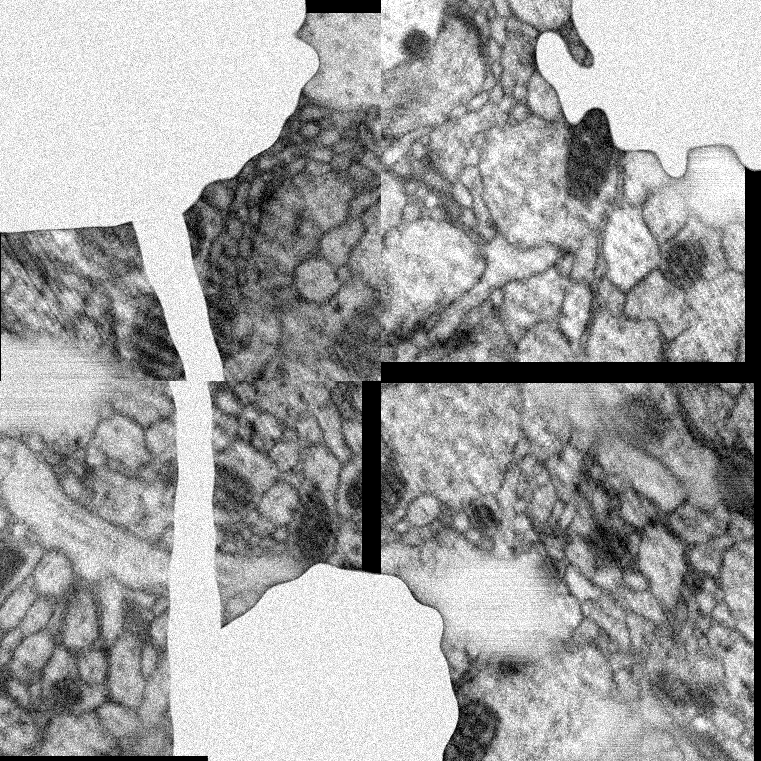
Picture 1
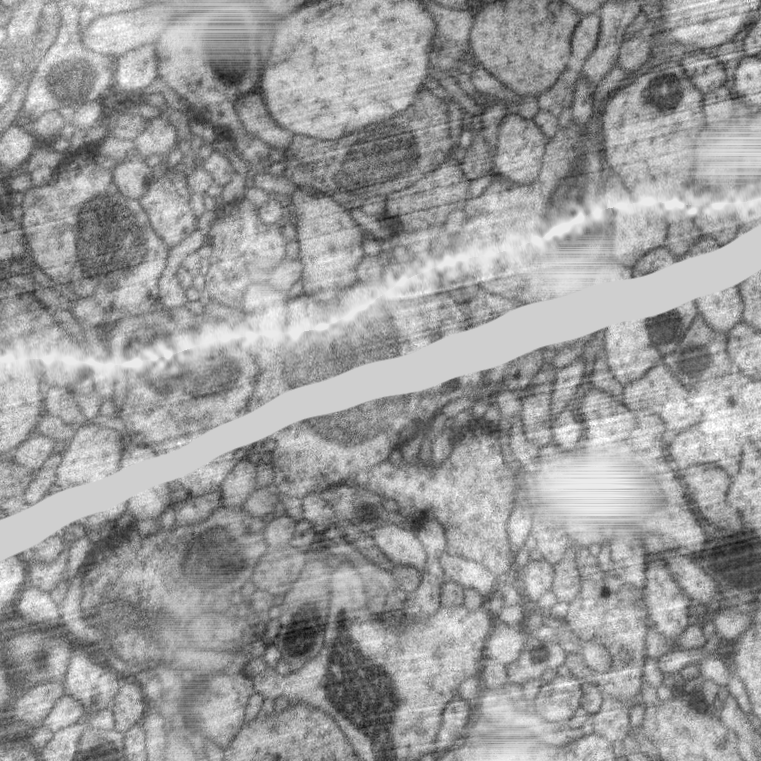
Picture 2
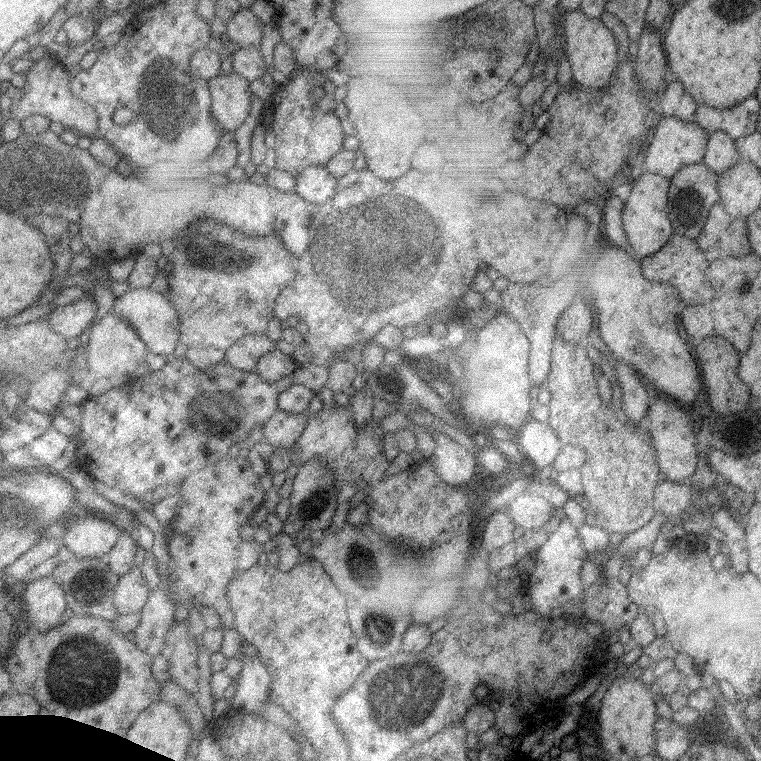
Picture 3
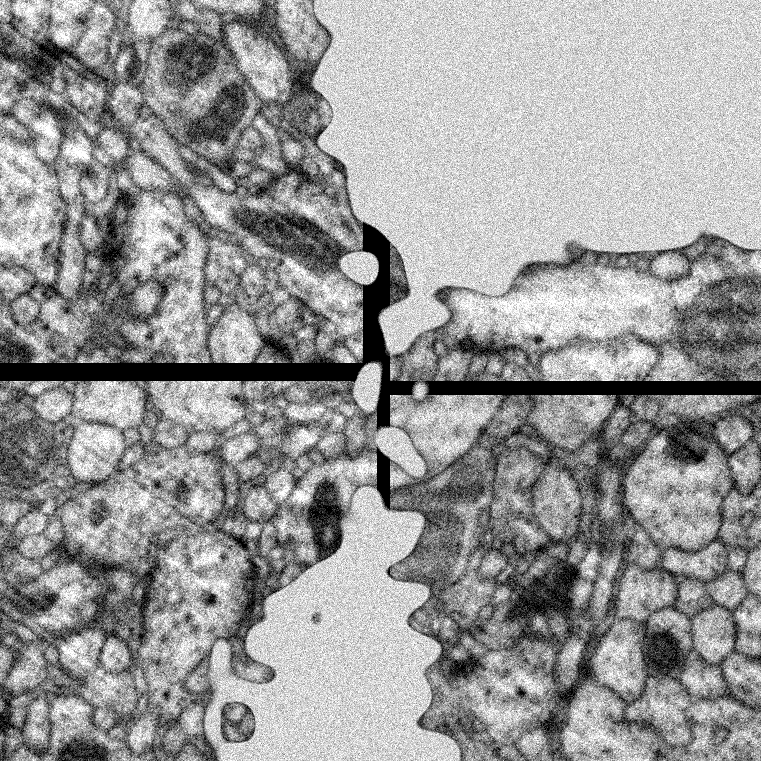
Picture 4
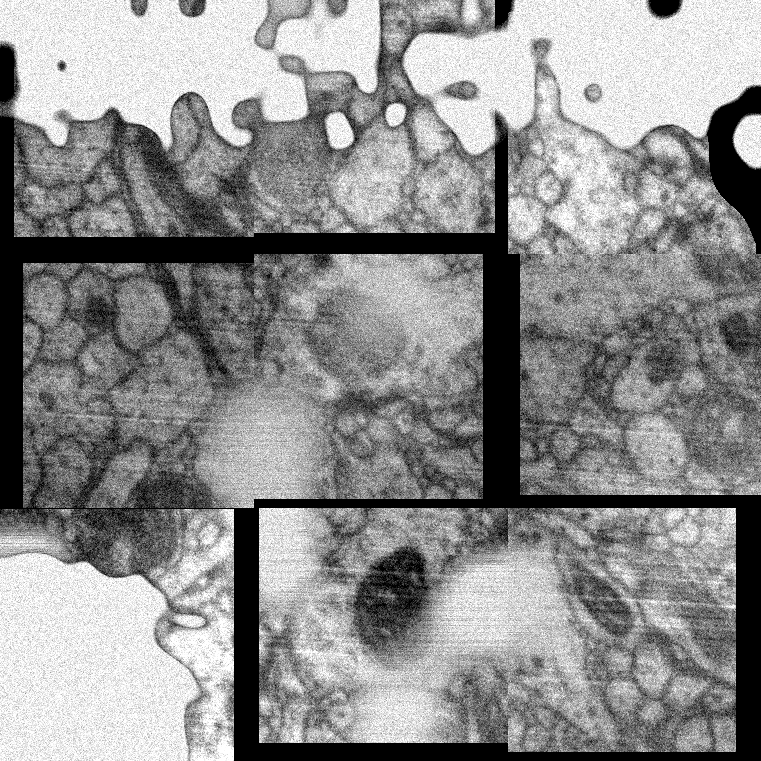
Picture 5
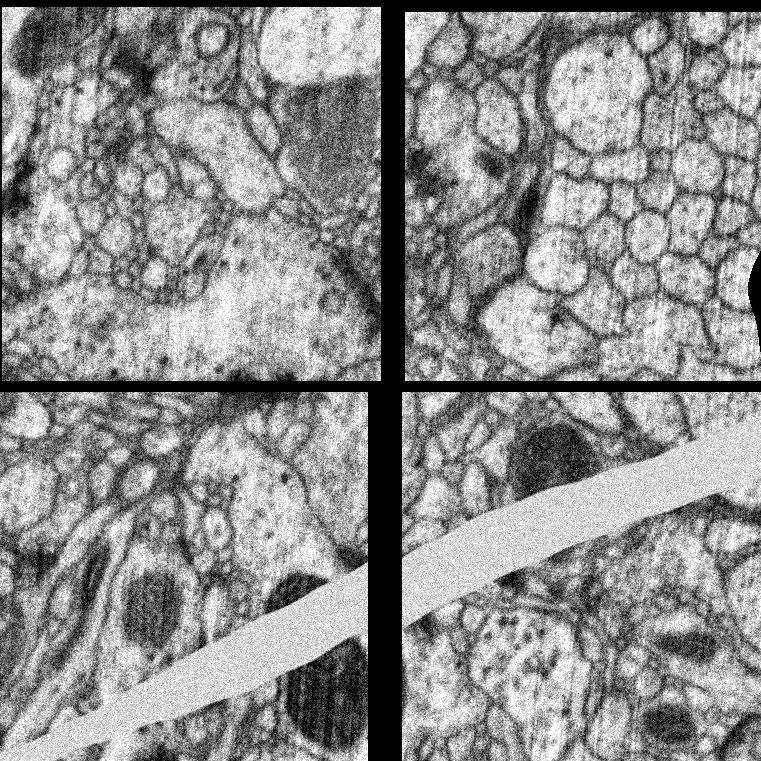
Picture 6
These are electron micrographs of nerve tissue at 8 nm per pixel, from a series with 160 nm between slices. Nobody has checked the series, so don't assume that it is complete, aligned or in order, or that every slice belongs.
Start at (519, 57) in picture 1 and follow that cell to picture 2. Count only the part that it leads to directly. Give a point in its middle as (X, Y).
(477, 161)

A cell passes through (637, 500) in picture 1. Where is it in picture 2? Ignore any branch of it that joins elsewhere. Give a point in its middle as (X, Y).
(627, 554)

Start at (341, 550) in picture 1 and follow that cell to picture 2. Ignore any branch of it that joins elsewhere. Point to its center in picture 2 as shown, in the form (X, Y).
(384, 681)

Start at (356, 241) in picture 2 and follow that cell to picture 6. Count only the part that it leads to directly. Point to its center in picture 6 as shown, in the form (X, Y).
(218, 133)

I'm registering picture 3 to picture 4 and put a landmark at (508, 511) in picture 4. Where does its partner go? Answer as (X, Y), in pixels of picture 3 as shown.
(542, 57)

